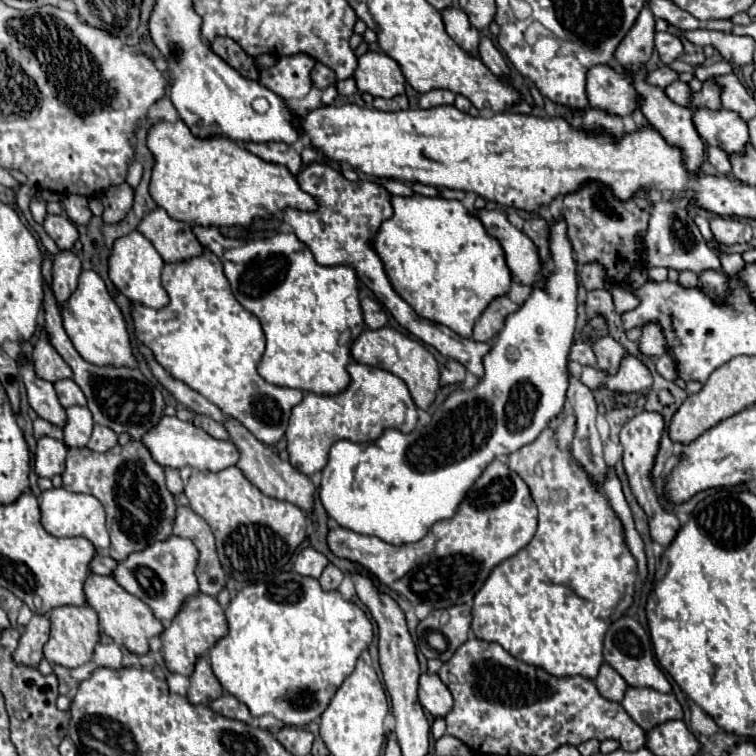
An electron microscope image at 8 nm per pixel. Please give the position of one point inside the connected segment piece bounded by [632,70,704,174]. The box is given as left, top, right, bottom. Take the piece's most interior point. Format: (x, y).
(675, 122)

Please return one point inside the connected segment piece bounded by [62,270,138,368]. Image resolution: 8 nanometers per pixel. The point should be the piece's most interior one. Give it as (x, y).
(94, 322)

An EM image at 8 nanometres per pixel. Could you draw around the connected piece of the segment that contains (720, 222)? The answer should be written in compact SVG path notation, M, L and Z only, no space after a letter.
M716 216L710 222L710 228L714 232L714 238L724 246L752 240L752 226L748 222L744 222L744 220L740 220L740 218Z

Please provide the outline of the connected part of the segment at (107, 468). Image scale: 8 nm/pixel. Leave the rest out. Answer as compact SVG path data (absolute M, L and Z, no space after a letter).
M132 440L126 446L118 444L108 452L92 452L88 448L68 450L62 486L68 492L92 494L102 502L110 532L110 556L114 560L124 560L130 552L140 552L142 548L172 536L176 514L174 496L166 488L164 468L154 462L142 442Z

